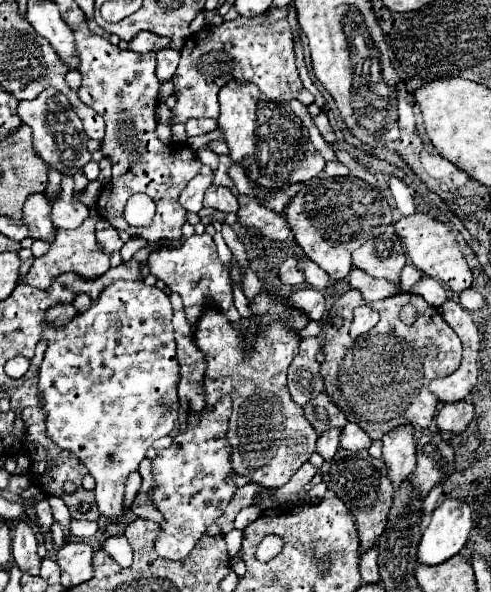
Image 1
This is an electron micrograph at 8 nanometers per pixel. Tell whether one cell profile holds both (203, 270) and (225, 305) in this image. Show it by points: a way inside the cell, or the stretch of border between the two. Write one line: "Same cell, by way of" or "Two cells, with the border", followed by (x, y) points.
Same cell, by way of (214, 275), (216, 286), (218, 296), (226, 299)

